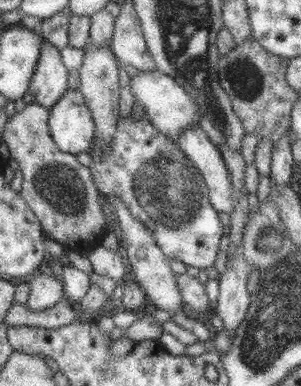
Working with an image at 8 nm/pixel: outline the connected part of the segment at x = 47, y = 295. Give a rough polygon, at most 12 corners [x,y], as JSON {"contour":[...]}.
{"contour":[[39,272],[29,281],[27,303],[53,310],[68,298],[66,284]]}

